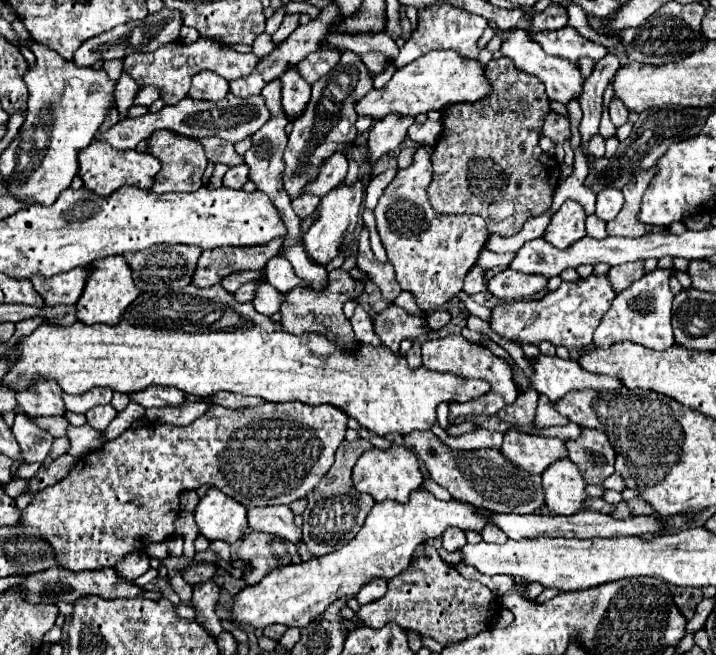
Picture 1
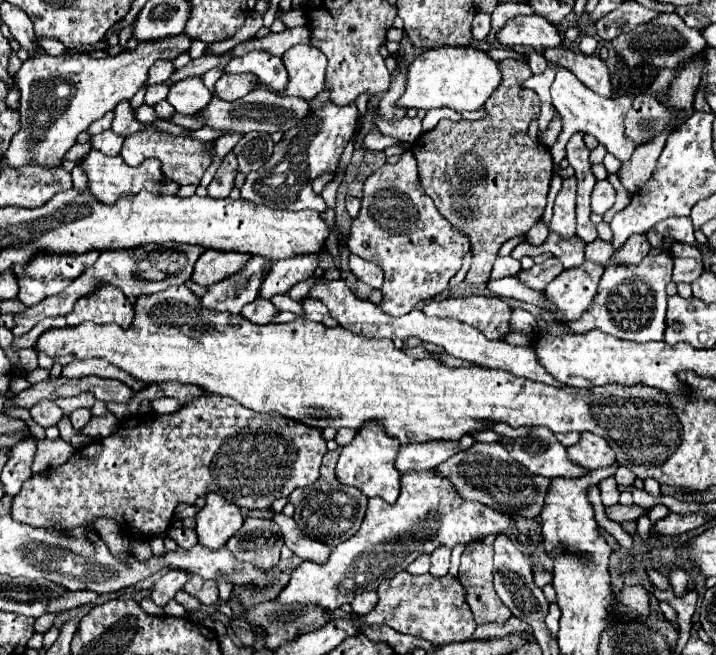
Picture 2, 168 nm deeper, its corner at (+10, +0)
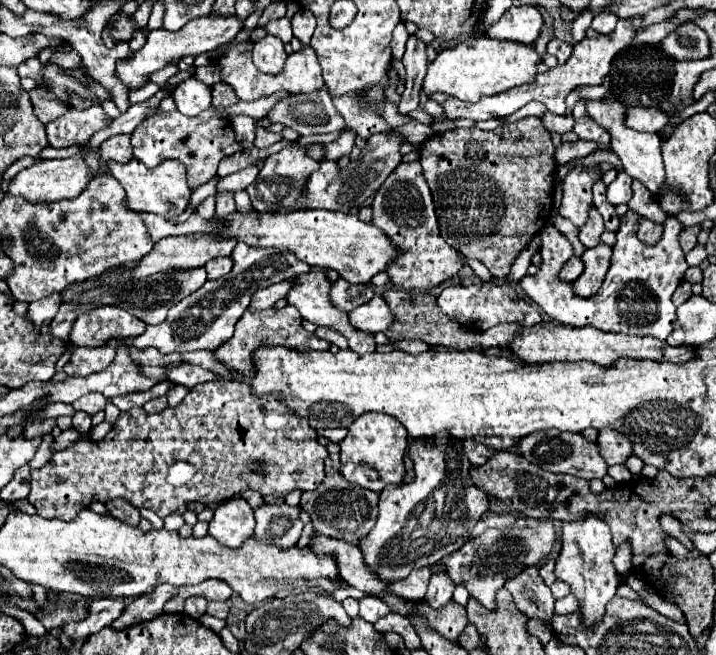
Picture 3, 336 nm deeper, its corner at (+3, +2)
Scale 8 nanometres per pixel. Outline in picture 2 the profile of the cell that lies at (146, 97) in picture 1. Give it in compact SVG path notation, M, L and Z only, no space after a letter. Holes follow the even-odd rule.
M252 50L244 56L232 58L230 64L224 68L224 74L242 74L250 72L258 76L258 80L274 90L282 90L286 86L286 68L282 58L266 52L266 50Z

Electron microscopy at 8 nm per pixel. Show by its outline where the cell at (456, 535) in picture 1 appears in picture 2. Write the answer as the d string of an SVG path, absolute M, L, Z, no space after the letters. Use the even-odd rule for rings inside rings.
M436 548L432 552L432 566L430 566L430 574L434 578L442 578L448 574L450 568L450 550L448 548Z

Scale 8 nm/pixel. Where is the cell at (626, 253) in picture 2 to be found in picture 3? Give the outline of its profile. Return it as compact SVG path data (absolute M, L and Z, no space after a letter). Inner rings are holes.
M643 218L639 222L639 232L637 232L637 238L645 244L657 244L657 240L661 240L661 234L663 234L663 226L661 224L655 224L647 218Z

